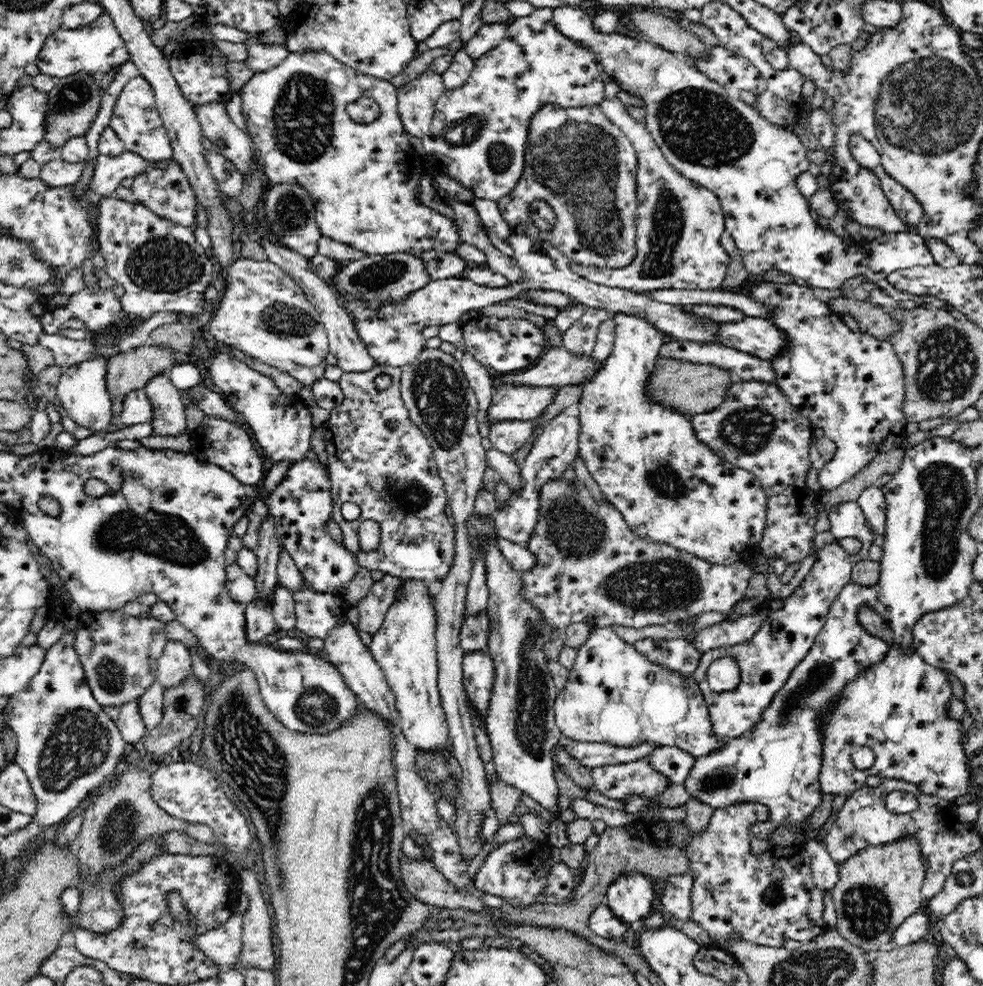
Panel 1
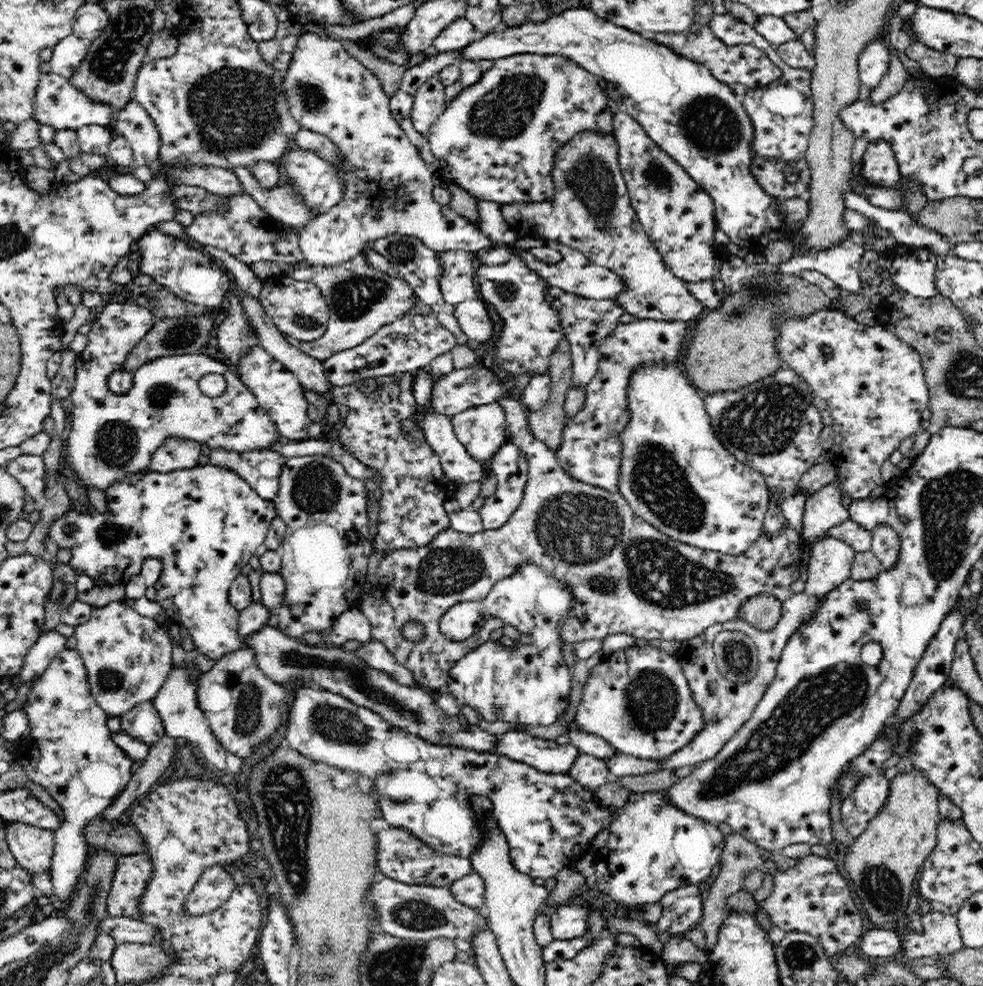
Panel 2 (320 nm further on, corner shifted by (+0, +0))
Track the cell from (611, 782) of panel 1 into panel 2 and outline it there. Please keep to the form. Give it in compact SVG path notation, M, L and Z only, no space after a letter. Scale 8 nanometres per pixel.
M582 753L574 760L568 773L582 787L590 789L590 791L595 791L611 777L604 759Z

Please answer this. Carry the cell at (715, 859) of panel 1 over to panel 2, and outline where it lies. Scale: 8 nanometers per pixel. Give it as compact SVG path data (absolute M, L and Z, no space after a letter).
M810 854L801 860L798 866L790 870L774 872L770 898L758 904L758 908L762 907L768 914L772 926L779 926L786 932L800 931L816 937L829 957L851 949L864 934L864 918L854 903L848 881L840 875L834 861L826 857Z

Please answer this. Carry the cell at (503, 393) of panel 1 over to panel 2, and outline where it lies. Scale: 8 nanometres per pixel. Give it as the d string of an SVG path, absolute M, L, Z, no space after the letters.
M498 401L459 412L451 423L468 454L484 465L508 442L505 412Z

